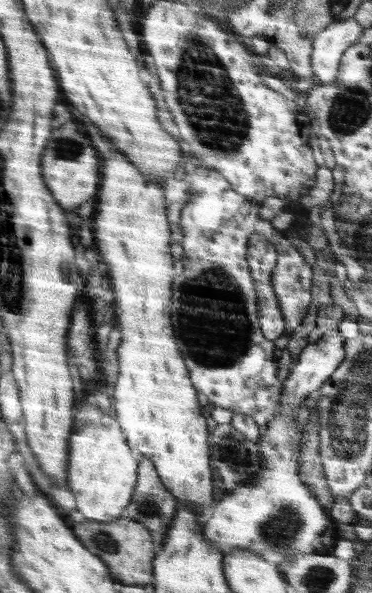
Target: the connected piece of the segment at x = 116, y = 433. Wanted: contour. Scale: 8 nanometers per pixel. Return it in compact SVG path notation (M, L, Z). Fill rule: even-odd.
M85 398L79 403L79 411L77 411L76 427L69 443L69 467L67 486L69 491L73 493L75 501L77 501L77 509L79 513L83 513L87 519L93 521L115 521L121 517L121 511L127 507L133 496L137 478L140 477L141 457L136 455L124 435L124 430L120 426L120 422L112 411L104 411L97 405L87 403Z

